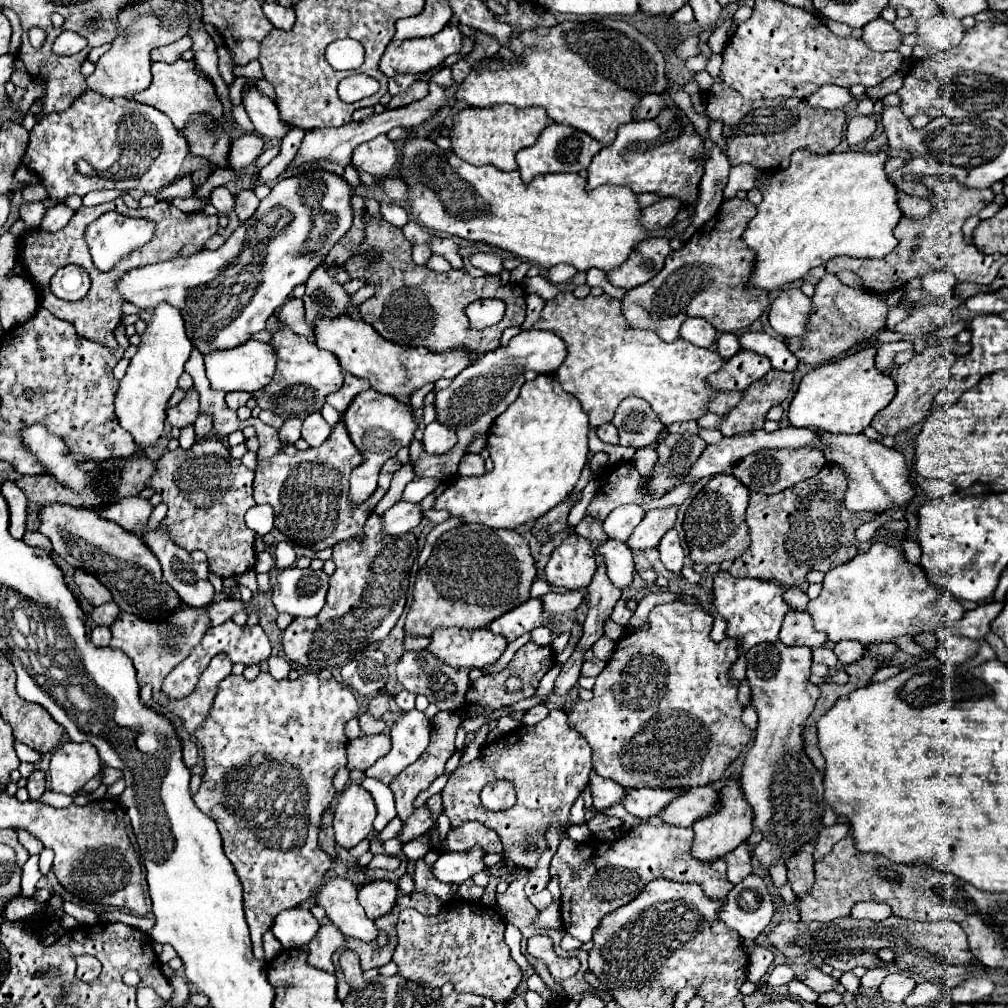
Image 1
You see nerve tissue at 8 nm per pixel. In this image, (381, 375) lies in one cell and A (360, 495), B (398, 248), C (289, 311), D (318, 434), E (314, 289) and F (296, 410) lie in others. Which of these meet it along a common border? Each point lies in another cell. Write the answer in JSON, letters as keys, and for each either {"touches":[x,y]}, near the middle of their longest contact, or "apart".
{"A":{"touches":[390,395]},"B":{"touches":[413,345]},"C":{"touches":[313,333]},"D":"apart","E":{"touches":[334,316]},"F":{"touches":[331,352]}}

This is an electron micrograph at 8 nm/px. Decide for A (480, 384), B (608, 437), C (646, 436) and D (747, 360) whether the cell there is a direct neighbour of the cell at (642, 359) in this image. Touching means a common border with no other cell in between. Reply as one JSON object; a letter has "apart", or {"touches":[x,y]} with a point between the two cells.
{"A":{"touches":[559,338]},"B":{"touches":[603,423]},"C":{"touches":[646,401]},"D":{"touches":[710,374]}}

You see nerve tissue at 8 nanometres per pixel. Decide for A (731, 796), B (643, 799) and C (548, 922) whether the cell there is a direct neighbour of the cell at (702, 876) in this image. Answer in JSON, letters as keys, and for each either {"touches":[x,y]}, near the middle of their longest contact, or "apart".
{"A":{"touches":[691,847]},"B":{"touches":[650,817]},"C":{"touches":[560,915]}}

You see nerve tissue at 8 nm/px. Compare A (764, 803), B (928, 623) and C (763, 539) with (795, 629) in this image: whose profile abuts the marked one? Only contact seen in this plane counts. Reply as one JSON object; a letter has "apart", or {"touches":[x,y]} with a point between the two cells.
{"A":{"touches":[795,645]},"B":{"touches":[816,628]},"C":"apart"}

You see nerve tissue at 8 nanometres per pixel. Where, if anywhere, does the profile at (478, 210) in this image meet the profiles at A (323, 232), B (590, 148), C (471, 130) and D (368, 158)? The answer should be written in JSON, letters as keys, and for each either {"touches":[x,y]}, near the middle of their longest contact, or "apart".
{"A":"apart","B":{"touches":[543,173]},"C":{"touches":[482,164]},"D":{"touches":[399,157]}}

